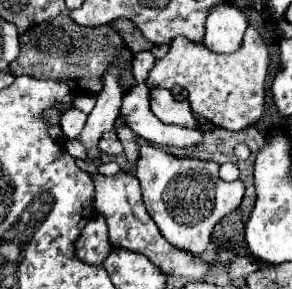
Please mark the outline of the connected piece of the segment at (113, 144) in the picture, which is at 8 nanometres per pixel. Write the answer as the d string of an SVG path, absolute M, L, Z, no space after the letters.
M108 131L100 137L100 143L98 143L100 151L106 153L106 155L120 155L122 153L122 143L118 141L116 133L114 131Z

